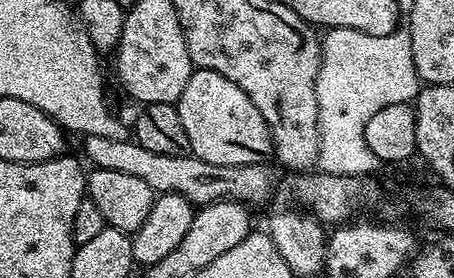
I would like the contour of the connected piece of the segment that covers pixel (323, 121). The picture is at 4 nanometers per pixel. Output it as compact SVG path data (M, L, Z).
M330 27L323 32L322 42L320 45L320 72L316 78L316 96L318 97L318 133L320 134L320 148L318 149L318 157L316 158L316 167L319 170L330 173L331 175L355 175L357 177L368 177L373 173L375 167L381 166L380 159L374 157L374 153L370 153L370 145L366 145L366 121L370 121L370 117L374 117L374 113L378 113L378 109L386 109L386 105L398 105L399 103L412 103L416 95L420 92L422 80L418 77L418 73L414 69L414 57L410 49L410 37L407 30L397 29L391 31L386 37L374 37L373 35L361 35L354 29L346 29L345 27Z

